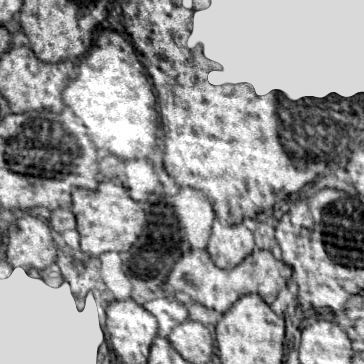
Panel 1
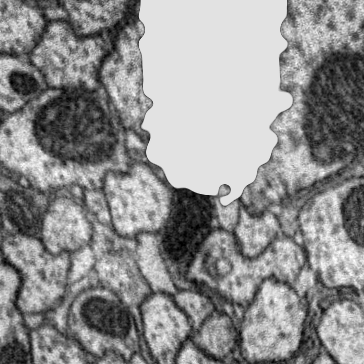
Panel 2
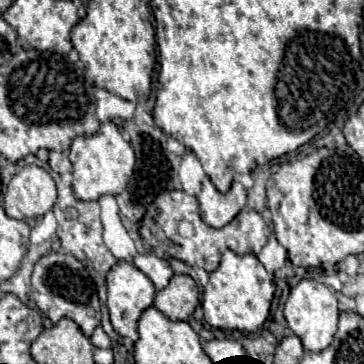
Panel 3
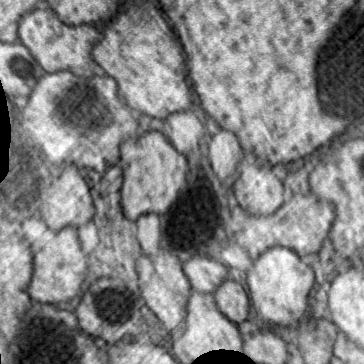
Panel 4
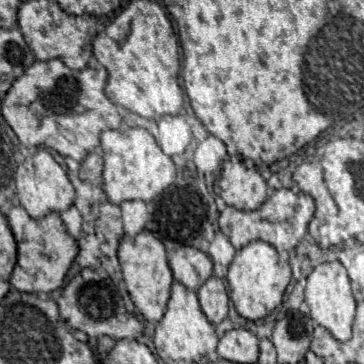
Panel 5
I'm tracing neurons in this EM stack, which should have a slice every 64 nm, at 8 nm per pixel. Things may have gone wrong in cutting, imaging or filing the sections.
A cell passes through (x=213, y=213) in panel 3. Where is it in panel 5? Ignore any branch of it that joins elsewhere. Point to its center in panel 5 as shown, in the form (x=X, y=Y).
(x=240, y=187)

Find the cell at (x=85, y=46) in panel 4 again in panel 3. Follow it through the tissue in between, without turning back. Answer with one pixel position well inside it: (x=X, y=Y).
(x=43, y=24)

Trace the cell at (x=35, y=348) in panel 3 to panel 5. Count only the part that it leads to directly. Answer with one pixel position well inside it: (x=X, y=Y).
(x=132, y=361)

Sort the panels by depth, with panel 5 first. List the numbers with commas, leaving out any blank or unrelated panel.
5, 4, 1, 2, 3

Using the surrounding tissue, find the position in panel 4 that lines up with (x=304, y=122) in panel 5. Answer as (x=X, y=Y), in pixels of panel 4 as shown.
(x=317, y=121)

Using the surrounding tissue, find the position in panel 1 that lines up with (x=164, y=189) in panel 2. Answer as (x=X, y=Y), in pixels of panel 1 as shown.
(x=134, y=209)

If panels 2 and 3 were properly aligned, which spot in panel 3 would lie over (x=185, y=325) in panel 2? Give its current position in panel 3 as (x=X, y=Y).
(x=148, y=285)

